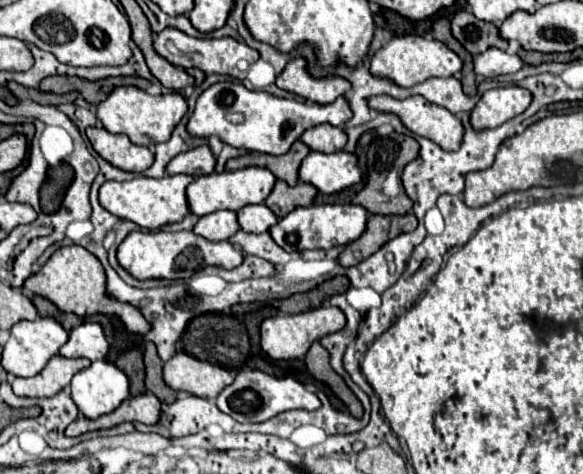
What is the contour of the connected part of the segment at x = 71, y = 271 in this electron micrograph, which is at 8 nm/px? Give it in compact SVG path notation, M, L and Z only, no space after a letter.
M63 246L63 248L55 250L51 254L51 258L41 266L41 270L35 272L33 276L29 276L29 280L25 280L23 290L47 298L61 312L73 312L73 314L77 314L81 318L93 316L93 314L119 316L121 322L125 324L125 328L129 332L133 332L133 334L145 334L149 330L147 320L141 316L141 312L135 306L119 302L119 300L113 300L113 298L109 298L105 294L103 266L99 264L99 260L91 252L87 252L81 246Z

